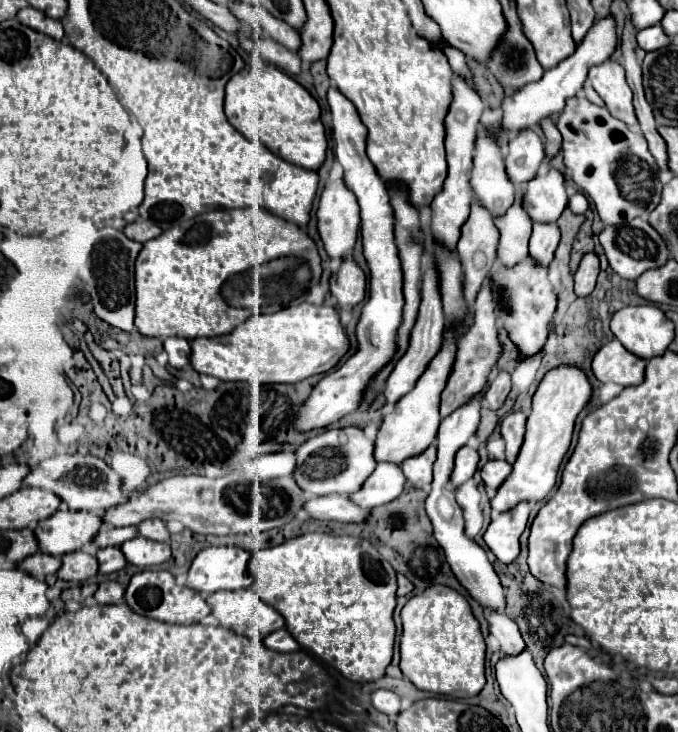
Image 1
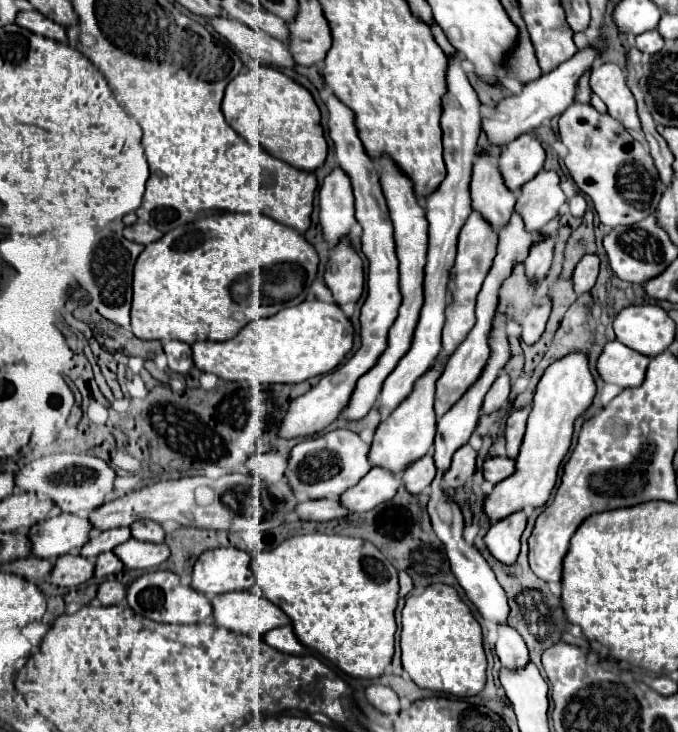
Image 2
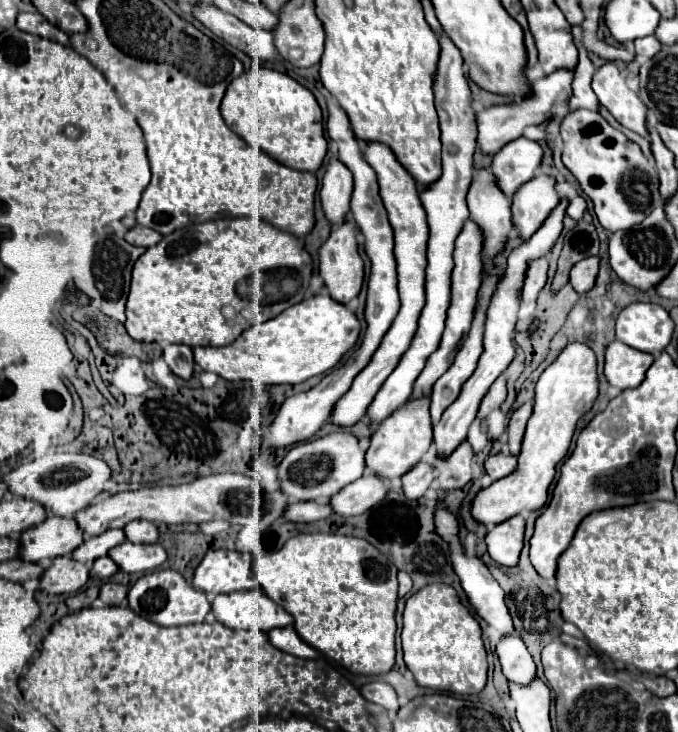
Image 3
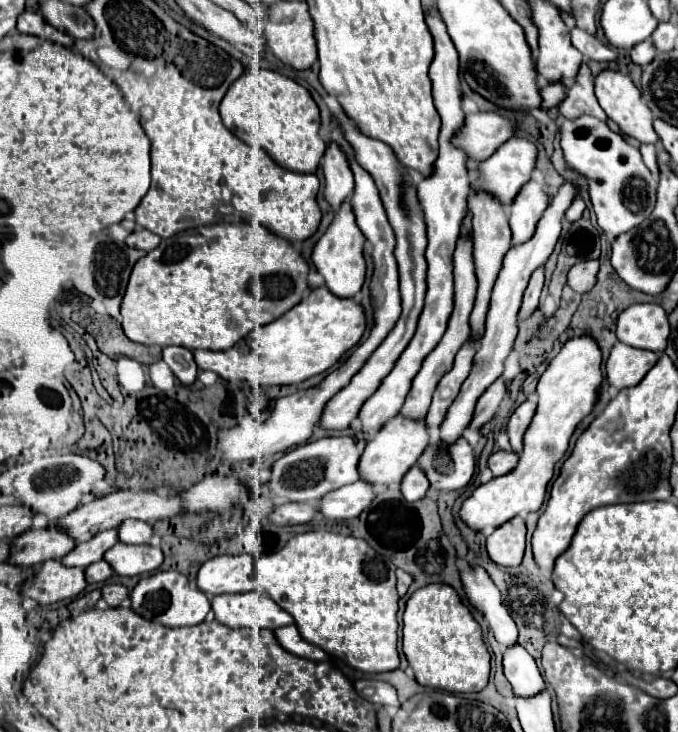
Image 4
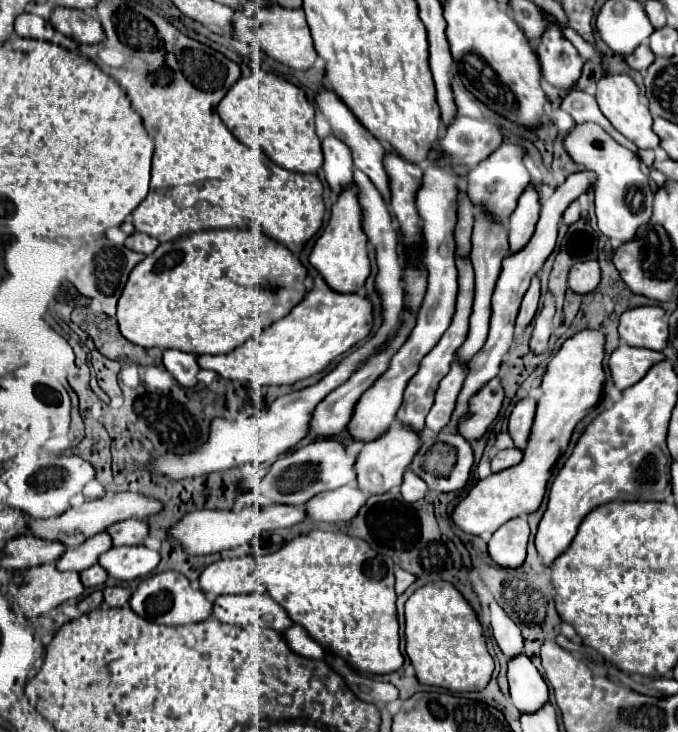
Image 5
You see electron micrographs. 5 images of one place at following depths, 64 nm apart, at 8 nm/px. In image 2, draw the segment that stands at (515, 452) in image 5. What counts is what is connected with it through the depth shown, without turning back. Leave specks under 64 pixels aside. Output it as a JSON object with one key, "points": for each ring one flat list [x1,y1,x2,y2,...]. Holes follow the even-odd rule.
{"points":[[494,456,494,458,486,458,486,462,484,462,484,478,486,478,490,484,502,482,502,480,508,478,512,472,514,472,514,460,510,460,510,458]]}

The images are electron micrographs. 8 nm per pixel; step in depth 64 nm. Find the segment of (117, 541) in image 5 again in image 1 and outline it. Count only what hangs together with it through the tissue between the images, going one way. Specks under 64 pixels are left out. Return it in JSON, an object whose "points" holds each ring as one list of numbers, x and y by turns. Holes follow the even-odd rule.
{"points":[[144,520,142,524,138,524,138,530,140,530,140,536,144,538,158,542,170,541,170,532,162,520]]}

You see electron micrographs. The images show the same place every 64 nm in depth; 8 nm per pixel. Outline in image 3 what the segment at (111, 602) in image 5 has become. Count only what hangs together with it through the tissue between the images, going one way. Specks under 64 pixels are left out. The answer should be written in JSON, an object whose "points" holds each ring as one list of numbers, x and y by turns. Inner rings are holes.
{"points":[[106,582,100,588,100,600,106,606,118,606,118,604,122,604,126,600,126,594,128,594,128,588,122,586,122,584,114,584,114,582]]}

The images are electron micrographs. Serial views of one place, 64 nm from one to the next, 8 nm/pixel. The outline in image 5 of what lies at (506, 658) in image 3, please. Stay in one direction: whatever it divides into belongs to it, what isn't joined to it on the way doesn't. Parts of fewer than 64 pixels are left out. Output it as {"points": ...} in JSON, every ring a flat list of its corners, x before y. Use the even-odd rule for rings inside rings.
{"points":[[524,652,520,656,508,658,508,682,510,696,516,708,522,712,538,710,548,698,548,686,544,678]]}

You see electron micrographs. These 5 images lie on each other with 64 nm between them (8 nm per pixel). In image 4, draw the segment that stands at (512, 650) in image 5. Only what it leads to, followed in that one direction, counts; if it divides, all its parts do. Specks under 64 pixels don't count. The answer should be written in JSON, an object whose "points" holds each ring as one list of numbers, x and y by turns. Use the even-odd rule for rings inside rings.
{"points":[[470,566,470,568,460,568,460,580,464,586,464,592,470,600,470,604,480,604,478,610,486,616,486,620,492,626,494,638,502,646,516,644,518,640,518,628,504,608,500,600,500,590,488,576,488,572,480,566]]}

